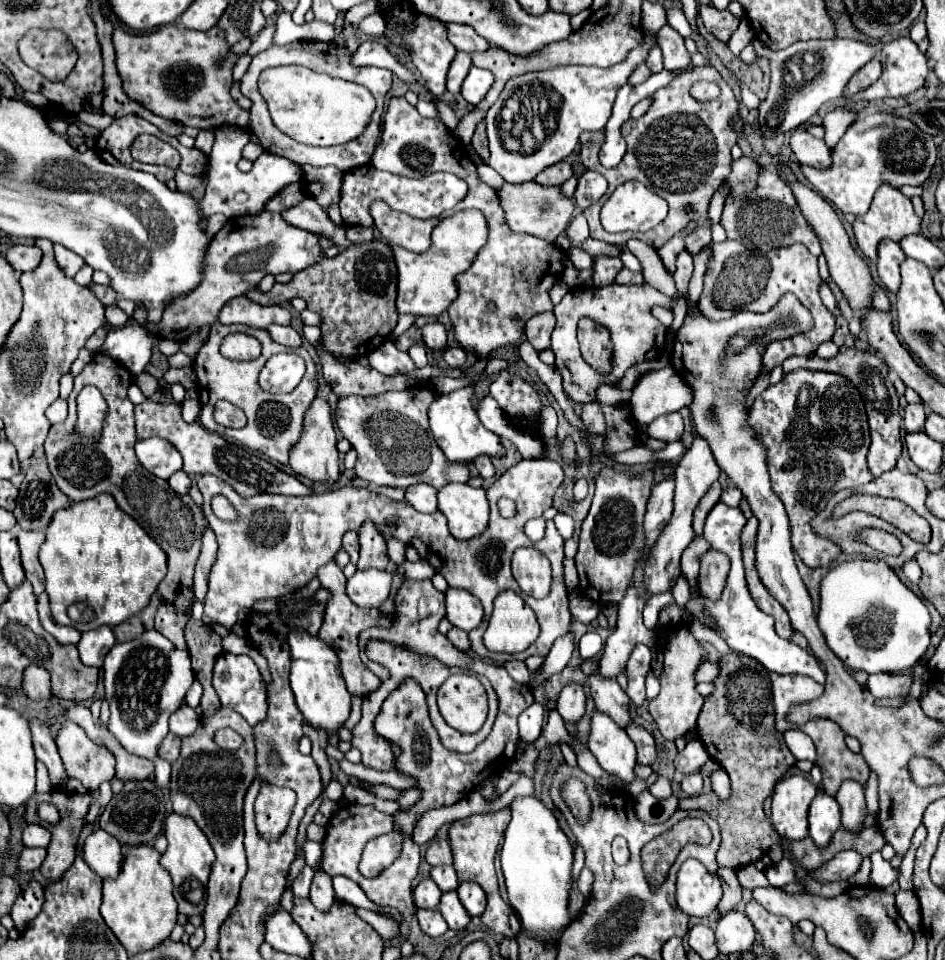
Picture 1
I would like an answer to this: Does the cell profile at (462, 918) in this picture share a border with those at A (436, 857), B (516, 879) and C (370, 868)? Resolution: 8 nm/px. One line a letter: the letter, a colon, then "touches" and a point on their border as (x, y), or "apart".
A: apart
B: apart
C: apart

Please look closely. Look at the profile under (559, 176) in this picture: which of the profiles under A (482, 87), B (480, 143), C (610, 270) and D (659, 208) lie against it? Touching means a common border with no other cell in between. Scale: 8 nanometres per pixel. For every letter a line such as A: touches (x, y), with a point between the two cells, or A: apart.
A: apart
B: apart
C: apart
D: apart

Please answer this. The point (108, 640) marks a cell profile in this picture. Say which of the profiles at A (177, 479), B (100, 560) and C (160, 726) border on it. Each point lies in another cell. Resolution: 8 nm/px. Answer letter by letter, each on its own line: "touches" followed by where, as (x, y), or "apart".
A: apart
B: touches (97, 627)
C: touches (106, 654)

